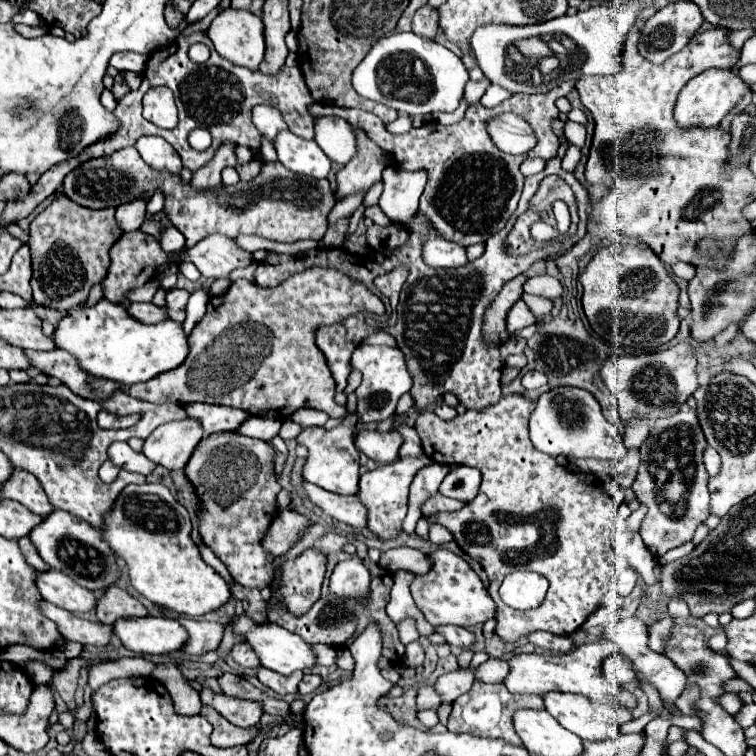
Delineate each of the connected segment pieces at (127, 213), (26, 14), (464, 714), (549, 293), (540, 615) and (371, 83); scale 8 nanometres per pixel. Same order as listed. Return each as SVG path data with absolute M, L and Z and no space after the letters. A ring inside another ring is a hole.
M134 200L126 206L118 206L116 208L116 222L120 224L120 228L124 232L130 230L138 230L140 224L146 218L146 202L144 200Z
M22 10L22 12L18 12L18 14L12 18L12 24L28 24L28 26L38 26L38 24L42 24L42 20L38 18L38 14L36 14L36 12Z
M474 681L474 686L470 692L462 694L454 702L452 710L452 730L454 732L468 732L474 736L492 736L492 738L504 738L510 744L522 746L522 740L514 732L512 716L518 708L536 708L542 710L542 698L540 696L522 696L522 694L512 694L504 684L480 684L480 681Z
M542 274L542 276L534 276L534 278L528 278L526 280L526 286L524 286L524 292L528 294L536 294L536 296L544 296L544 298L558 298L562 296L562 284L548 276L548 274Z
M506 394L496 404L484 410L468 410L454 420L442 420L432 410L418 414L416 432L422 440L424 454L438 464L462 464L478 468L482 474L482 484L478 496L468 502L458 512L436 512L426 516L430 524L442 524L452 532L456 544L464 554L478 560L488 574L488 594L498 604L496 612L496 634L504 644L512 644L534 630L546 630L558 636L574 634L584 620L600 606L602 596L608 590L610 582L610 562L614 558L612 550L612 530L618 506L624 502L624 492L618 482L602 482L594 474L576 472L556 462L556 458L538 452L528 436L528 420L534 412L534 400L522 394ZM512 570L534 570L542 574L548 582L548 594L542 606L534 610L514 610L508 608L500 596L498 588L502 578Z
M400 32L378 40L352 74L352 86L360 96L412 116L452 112L462 98L466 80L468 70L454 52L436 42L422 40L414 32Z

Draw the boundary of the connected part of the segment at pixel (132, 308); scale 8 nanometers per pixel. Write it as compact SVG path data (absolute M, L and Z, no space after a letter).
M134 302L126 308L126 312L130 312L130 316L134 316L134 320L140 320L142 324L158 324L162 320L166 320L166 308L158 308L152 302Z

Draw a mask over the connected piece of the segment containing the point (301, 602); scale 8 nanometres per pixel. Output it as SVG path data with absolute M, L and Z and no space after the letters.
M308 548L280 566L280 584L274 594L276 602L290 614L302 616L320 598L328 556L318 548Z

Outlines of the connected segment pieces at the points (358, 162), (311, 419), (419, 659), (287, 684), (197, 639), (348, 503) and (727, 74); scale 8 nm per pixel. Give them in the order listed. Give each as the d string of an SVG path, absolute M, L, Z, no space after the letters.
M354 126L358 132L358 156L350 160L342 170L338 170L338 194L350 196L358 190L370 190L378 180L382 180L382 148L378 148L362 128Z
M300 408L298 412L290 414L290 420L300 424L302 428L306 428L306 426L322 426L328 420L328 414L318 412L318 410L310 410L310 408L304 408L304 410Z
M414 640L414 642L410 642L410 644L406 646L404 666L410 666L410 668L418 668L418 666L422 666L422 662L424 662L424 650L422 650L420 642L418 642L418 640Z
M260 668L260 670L256 672L256 676L258 676L258 680L260 680L264 686L272 688L274 692L278 692L278 694L290 694L290 692L298 692L298 682L302 680L304 674L298 670L298 672L294 672L292 676L284 678L284 676L280 676L280 674L272 672L272 670Z
M178 618L178 622L188 630L190 642L184 646L186 654L206 654L220 646L224 624L208 622L208 620L192 620L192 618Z
M304 482L304 488L306 488L308 498L316 506L320 506L326 514L330 514L334 520L340 520L340 522L356 526L356 528L366 526L366 506L356 496L330 494L310 482Z
M706 70L700 76L692 78L678 94L678 100L674 106L674 120L680 128L690 128L690 126L716 128L720 120L736 106L736 102L748 90L750 88L742 82L736 70Z

